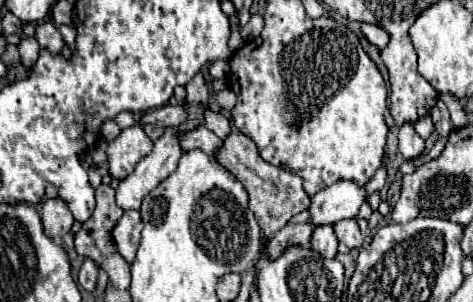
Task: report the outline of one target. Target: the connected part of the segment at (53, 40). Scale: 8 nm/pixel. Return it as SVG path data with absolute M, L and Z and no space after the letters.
M41 22L37 26L37 32L35 32L35 40L39 42L41 48L53 52L53 54L59 54L63 52L63 46L65 46L65 40L61 36L61 32L55 28L53 22Z

